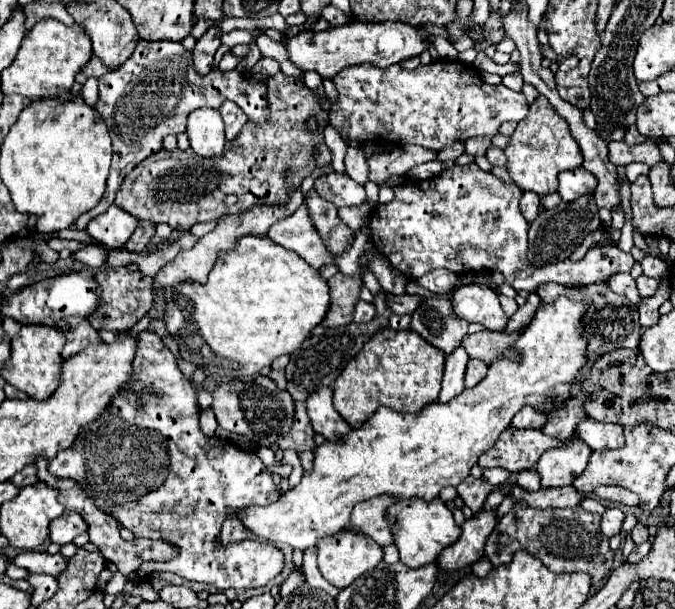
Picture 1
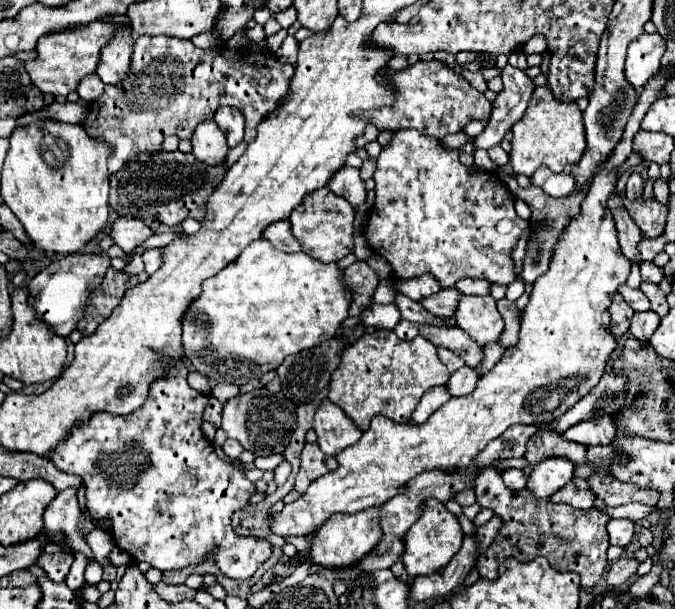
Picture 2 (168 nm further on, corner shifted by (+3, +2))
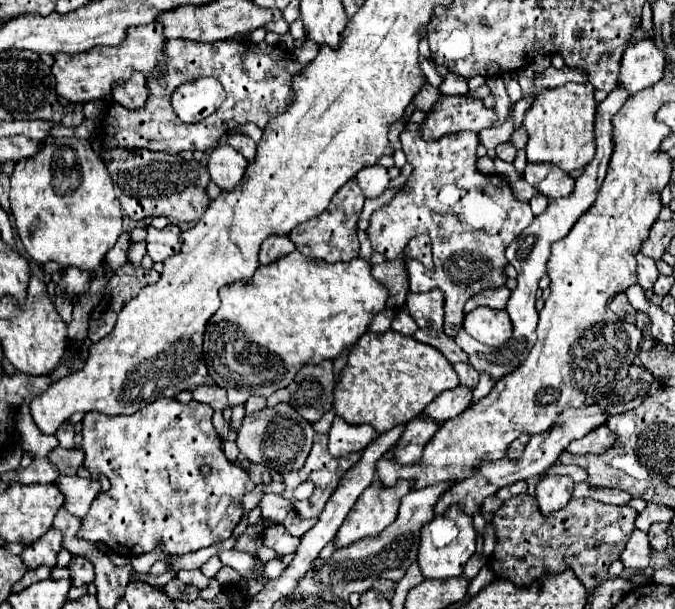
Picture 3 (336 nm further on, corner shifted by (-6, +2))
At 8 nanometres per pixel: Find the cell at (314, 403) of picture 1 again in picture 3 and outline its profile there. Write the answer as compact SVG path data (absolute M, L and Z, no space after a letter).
M336 417L328 437L330 437L328 441L330 453L334 457L344 457L354 451L364 451L376 439L376 431L368 425L344 423L344 419Z

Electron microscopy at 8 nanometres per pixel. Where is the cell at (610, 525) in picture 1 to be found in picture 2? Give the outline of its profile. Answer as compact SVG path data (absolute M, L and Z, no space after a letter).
M609 519L607 531L609 531L611 545L621 545L621 547L625 547L633 539L633 533L635 533L633 521L629 519Z

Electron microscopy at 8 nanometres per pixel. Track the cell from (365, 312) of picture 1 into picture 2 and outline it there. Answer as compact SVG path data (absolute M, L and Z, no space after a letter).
M373 303L361 315L363 325L373 325L377 329L393 329L399 323L399 319L401 319L401 315L393 303L389 303L389 305Z

